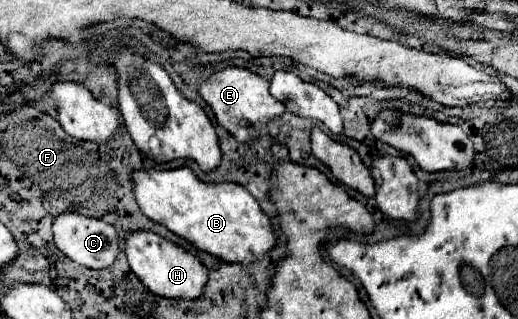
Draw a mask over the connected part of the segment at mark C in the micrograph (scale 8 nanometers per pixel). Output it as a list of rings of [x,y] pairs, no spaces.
[[[65,211],[61,215],[55,215],[51,229],[53,229],[53,241],[59,247],[59,251],[63,251],[69,259],[89,269],[109,267],[115,261],[117,253],[121,251],[121,237],[111,225],[77,211]]]

